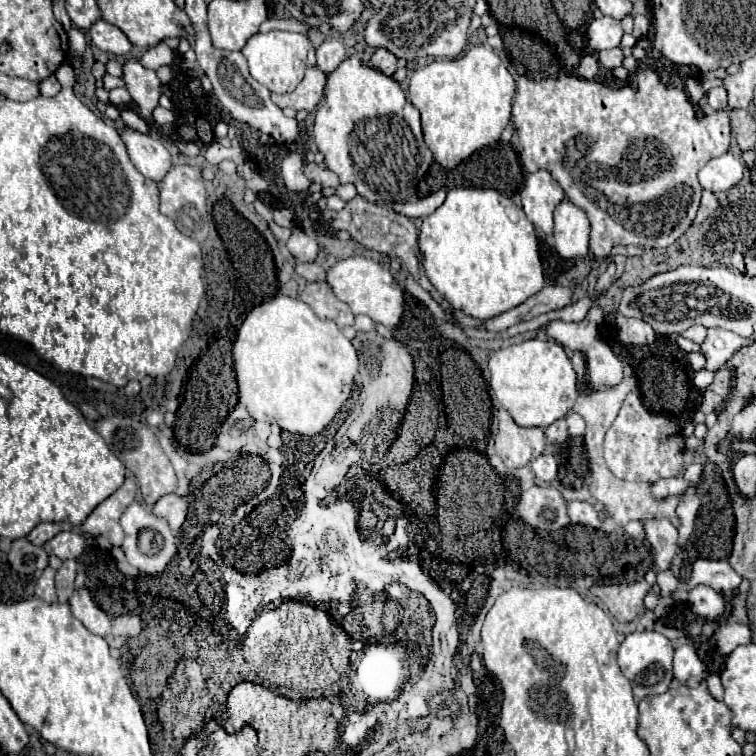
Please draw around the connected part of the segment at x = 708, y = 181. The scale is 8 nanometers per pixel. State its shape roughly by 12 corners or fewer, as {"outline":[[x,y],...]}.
{"outline":[[732,152],[698,172],[702,188],[718,194],[742,180],[744,164]]}

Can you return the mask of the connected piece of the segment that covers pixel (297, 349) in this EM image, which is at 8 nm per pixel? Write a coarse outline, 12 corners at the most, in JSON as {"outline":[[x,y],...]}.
{"outline":[[276,296],[232,354],[240,404],[318,434],[358,372],[336,322]]}

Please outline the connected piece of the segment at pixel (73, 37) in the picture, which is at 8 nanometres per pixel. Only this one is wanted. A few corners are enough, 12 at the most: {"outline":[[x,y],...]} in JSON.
{"outline":[[78,28],[68,32],[70,56],[82,56],[86,50],[86,38]]}

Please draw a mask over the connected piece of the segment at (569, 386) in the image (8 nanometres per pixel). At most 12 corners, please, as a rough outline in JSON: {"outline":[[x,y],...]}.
{"outline":[[556,340],[492,354],[494,407],[548,428],[578,398]]}

